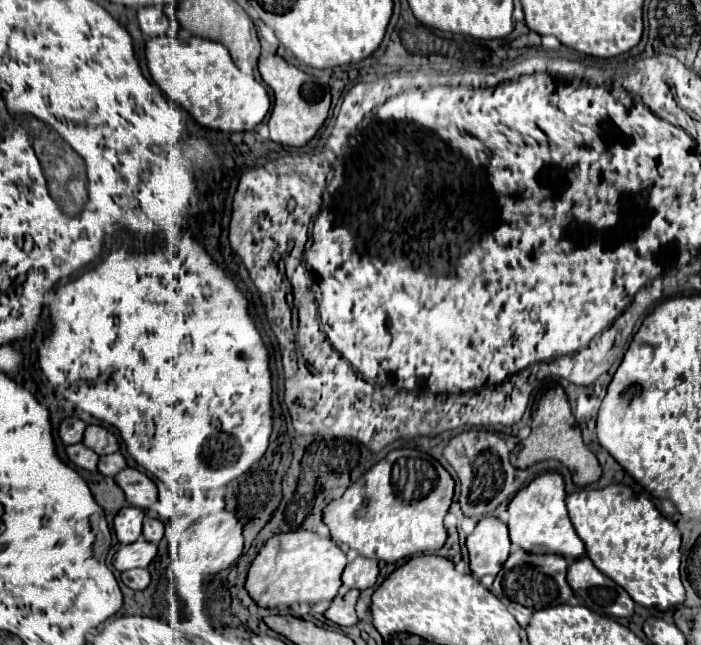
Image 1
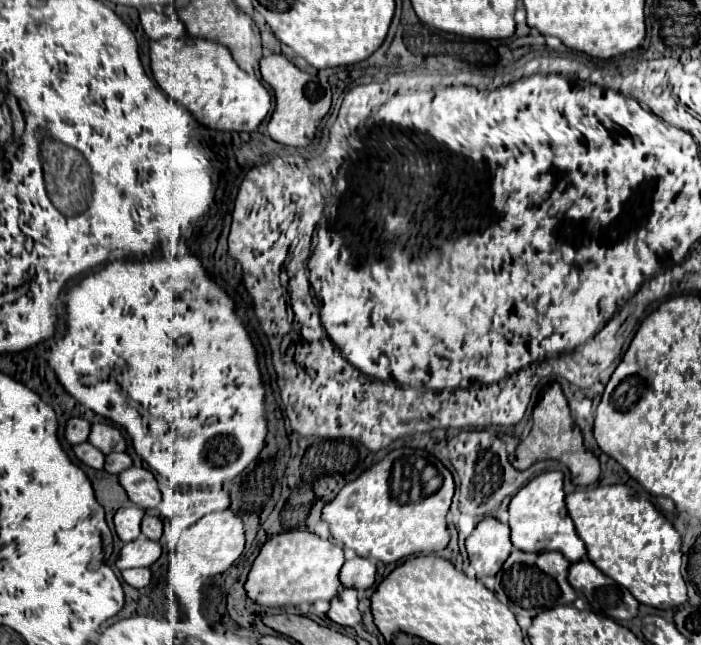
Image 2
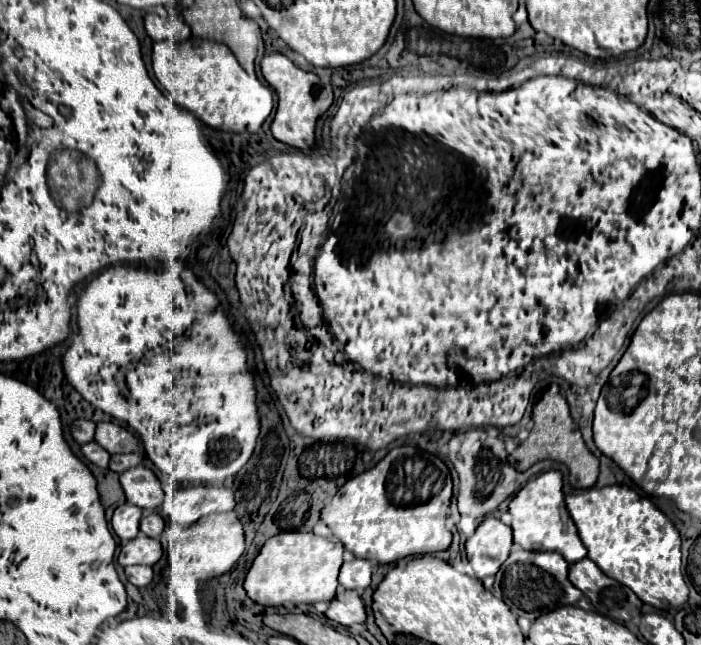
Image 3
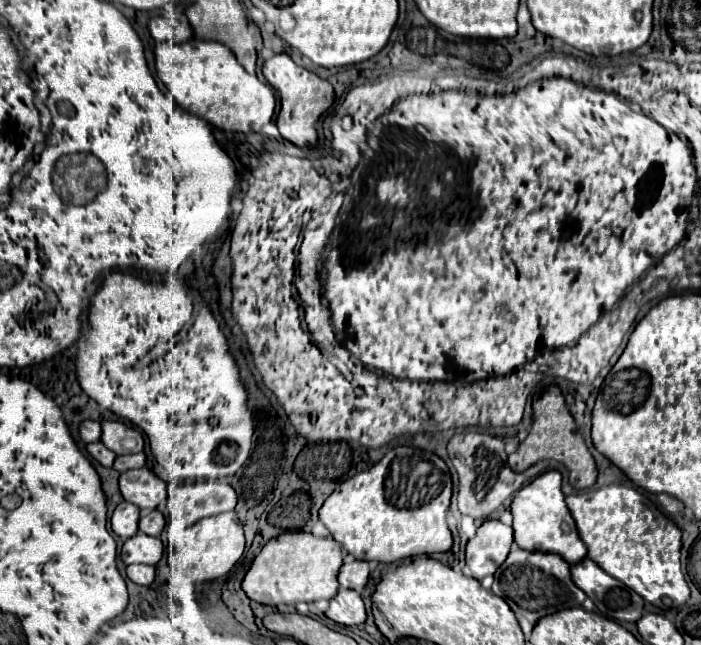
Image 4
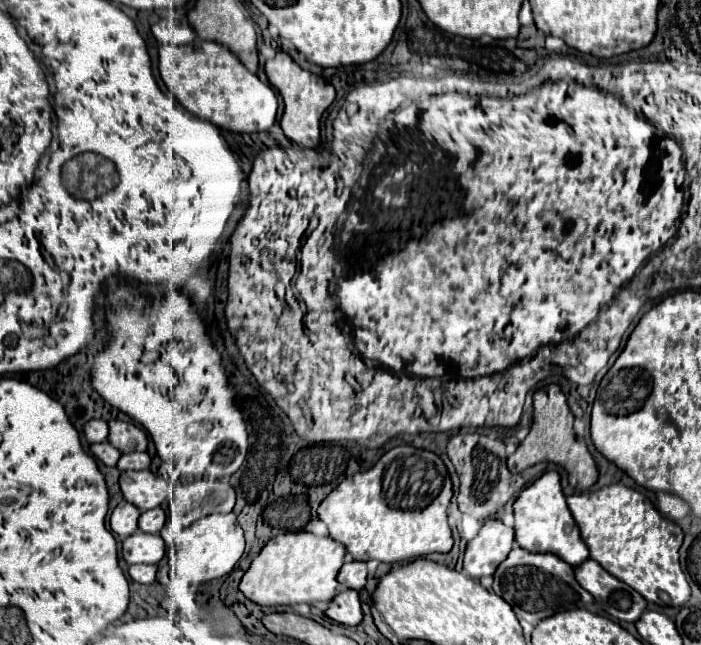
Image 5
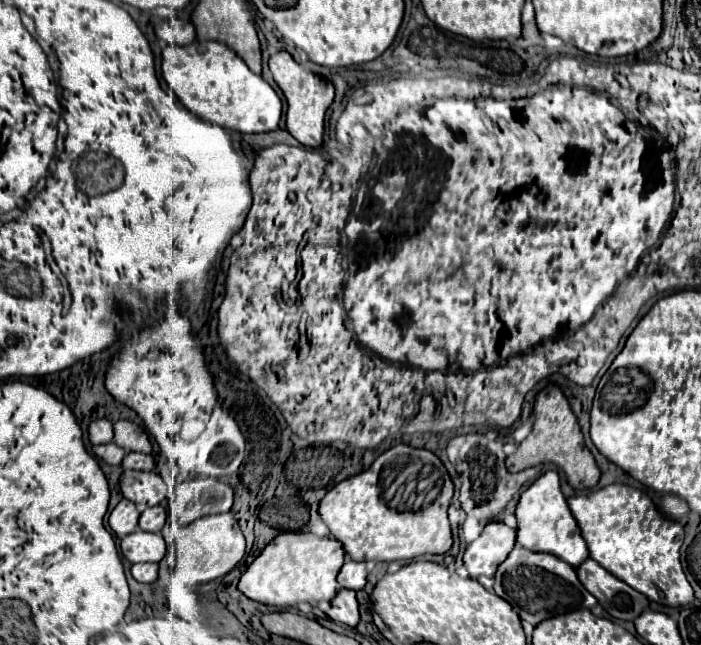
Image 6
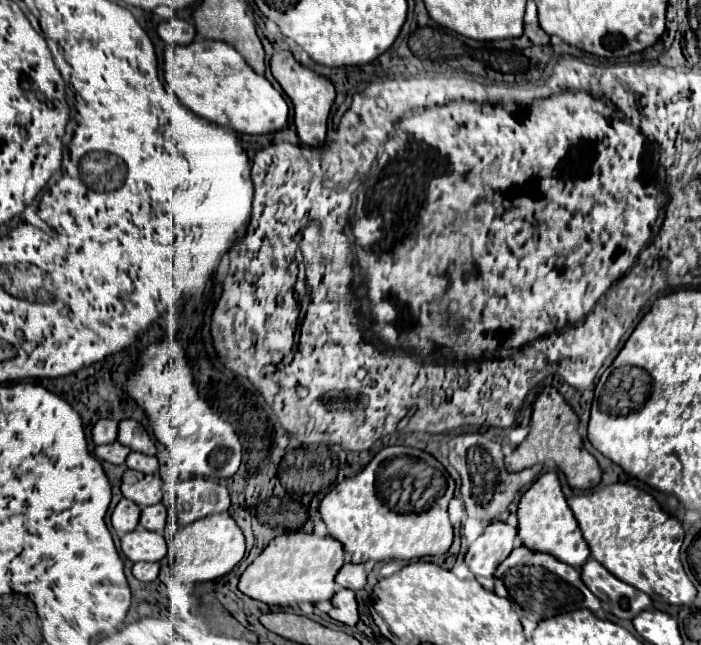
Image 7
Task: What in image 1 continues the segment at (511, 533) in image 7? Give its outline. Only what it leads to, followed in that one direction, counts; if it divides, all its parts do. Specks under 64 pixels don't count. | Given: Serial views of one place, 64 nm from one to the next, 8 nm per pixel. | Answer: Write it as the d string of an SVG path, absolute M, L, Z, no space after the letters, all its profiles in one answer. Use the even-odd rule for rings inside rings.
M484 516L476 530L466 538L472 572L482 578L486 574L496 576L510 554L508 526L498 518Z

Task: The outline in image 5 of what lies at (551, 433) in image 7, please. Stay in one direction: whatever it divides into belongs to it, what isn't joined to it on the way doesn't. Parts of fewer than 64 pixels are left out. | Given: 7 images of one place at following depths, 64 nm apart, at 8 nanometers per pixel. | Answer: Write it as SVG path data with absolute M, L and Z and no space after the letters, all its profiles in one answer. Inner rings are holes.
M548 384L534 394L532 430L520 442L518 450L512 456L508 456L508 468L512 472L520 472L520 470L526 470L526 468L542 462L542 460L548 460L548 462L554 462L554 464L560 464L562 468L566 468L568 482L576 490L588 490L598 480L596 462L594 462L592 454L588 452L586 442L574 432L574 416L566 404L566 396L562 394L558 384Z

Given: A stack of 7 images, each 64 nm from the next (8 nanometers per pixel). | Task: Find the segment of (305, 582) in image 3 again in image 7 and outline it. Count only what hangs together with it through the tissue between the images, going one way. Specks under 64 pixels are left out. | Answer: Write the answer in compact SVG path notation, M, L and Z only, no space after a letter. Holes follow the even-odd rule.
M290 532L276 536L262 554L244 570L238 582L238 590L254 600L290 606L300 602L330 600L338 590L334 576L344 564L344 548L332 536L316 536L304 532Z

